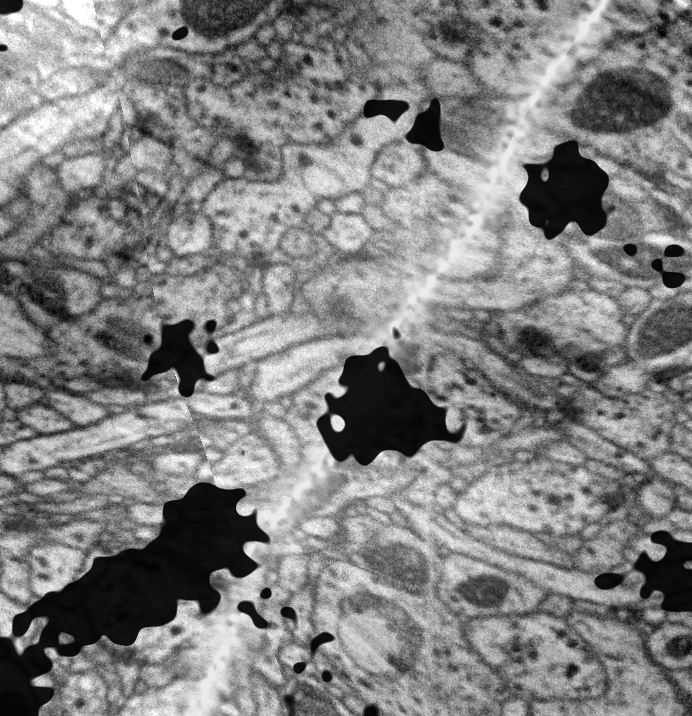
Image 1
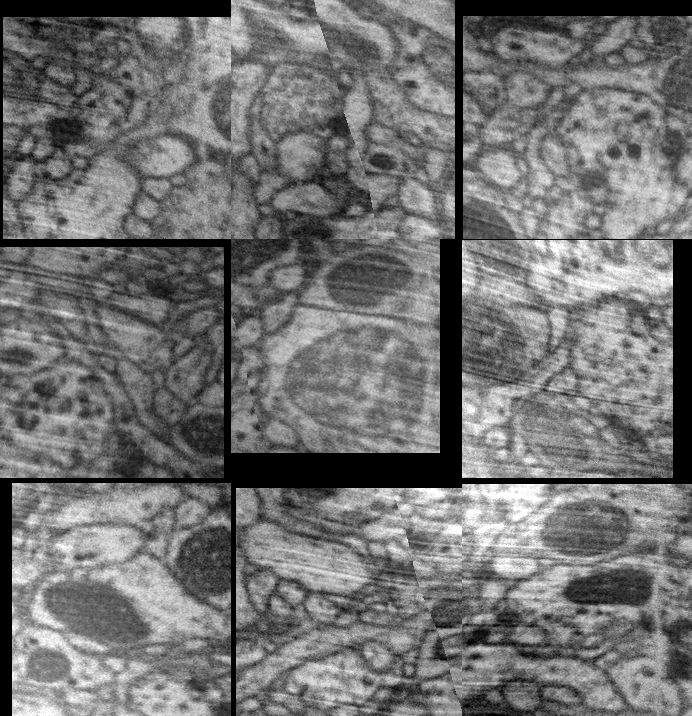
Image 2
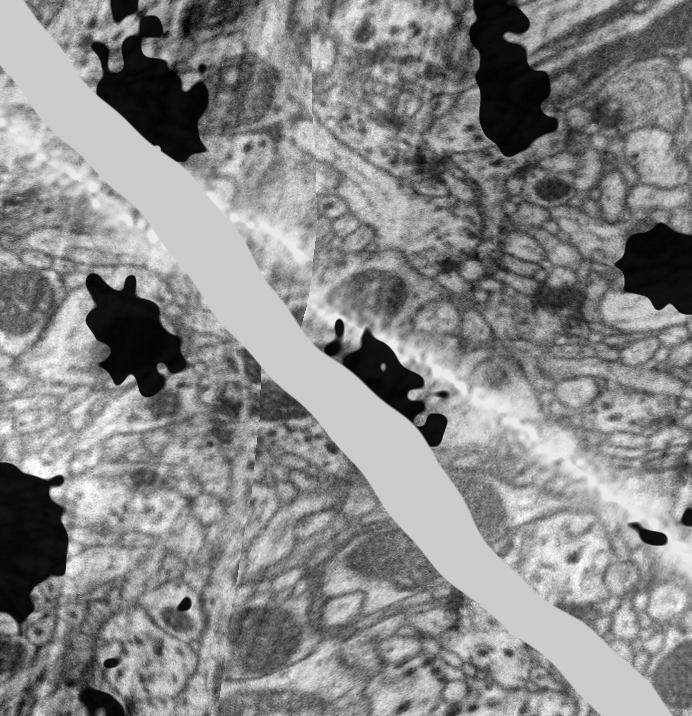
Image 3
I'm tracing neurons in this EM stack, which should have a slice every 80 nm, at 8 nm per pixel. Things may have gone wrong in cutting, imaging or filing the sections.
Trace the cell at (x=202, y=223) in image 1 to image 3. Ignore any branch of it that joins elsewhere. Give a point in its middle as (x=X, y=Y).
(x=523, y=247)

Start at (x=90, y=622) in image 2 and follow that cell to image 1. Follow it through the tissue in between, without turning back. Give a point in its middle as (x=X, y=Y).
(x=582, y=323)

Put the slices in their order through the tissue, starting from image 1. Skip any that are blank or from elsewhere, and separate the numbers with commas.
1, 3, 2

